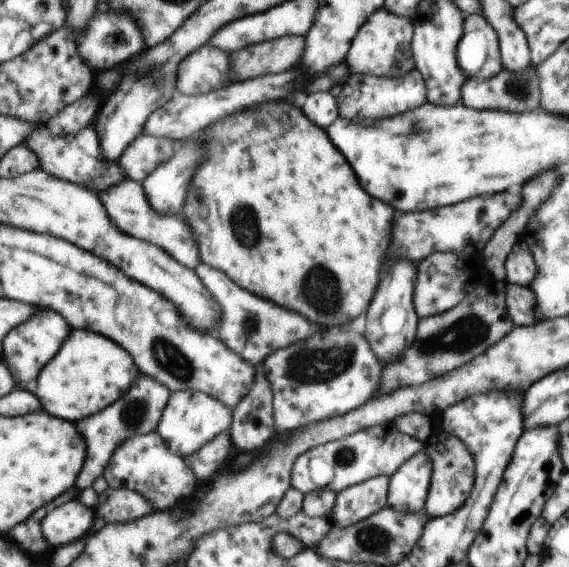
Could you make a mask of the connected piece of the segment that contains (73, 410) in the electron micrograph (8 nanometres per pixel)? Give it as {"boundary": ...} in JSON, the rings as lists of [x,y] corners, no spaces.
{"boundary":[[[78,329],[70,331],[58,355],[42,368],[34,393],[50,415],[66,421],[80,421],[119,400],[130,390],[138,374],[140,371],[132,357],[120,345],[98,333]]]}

